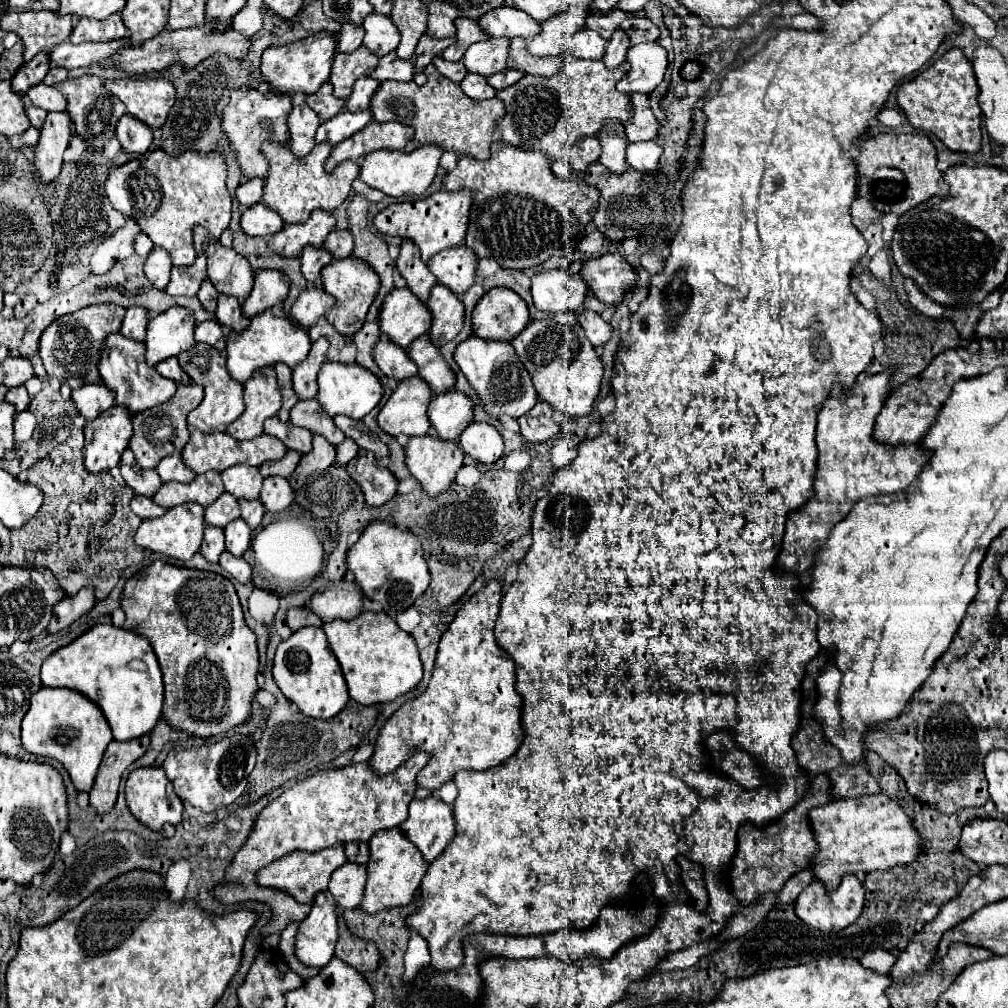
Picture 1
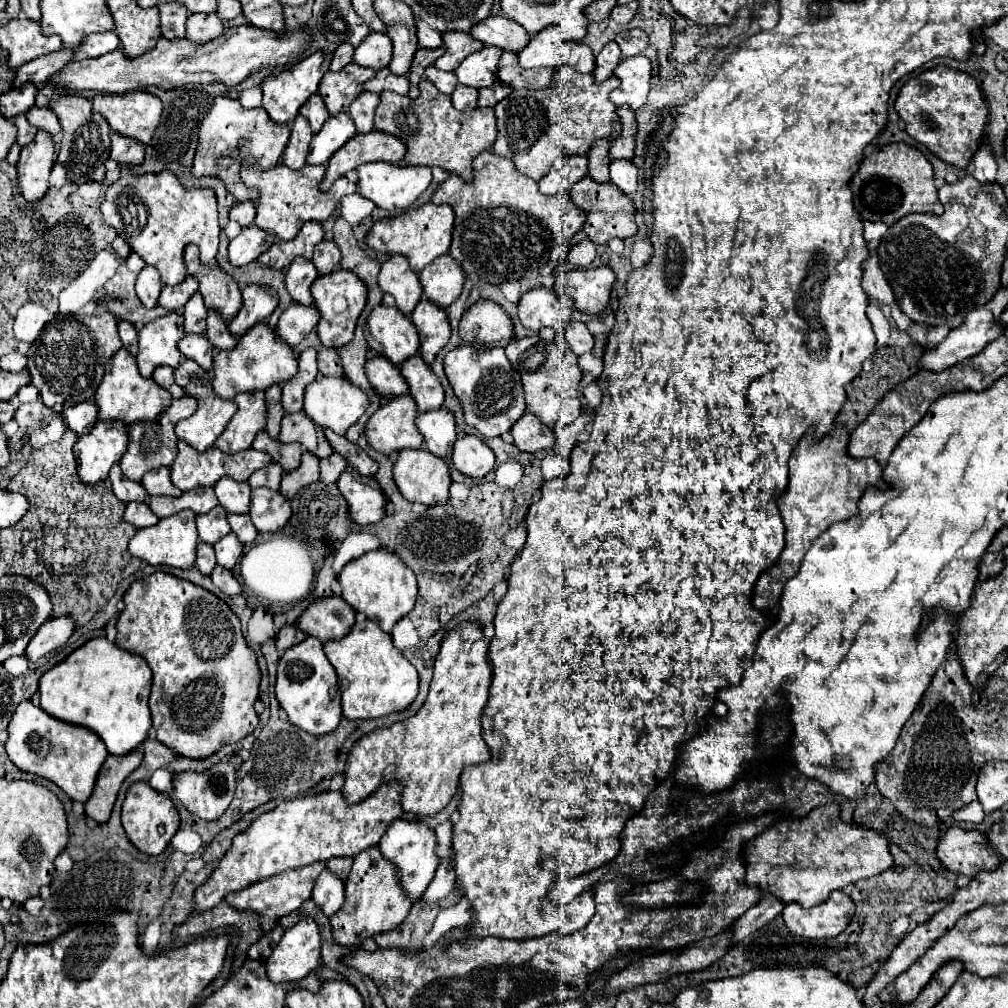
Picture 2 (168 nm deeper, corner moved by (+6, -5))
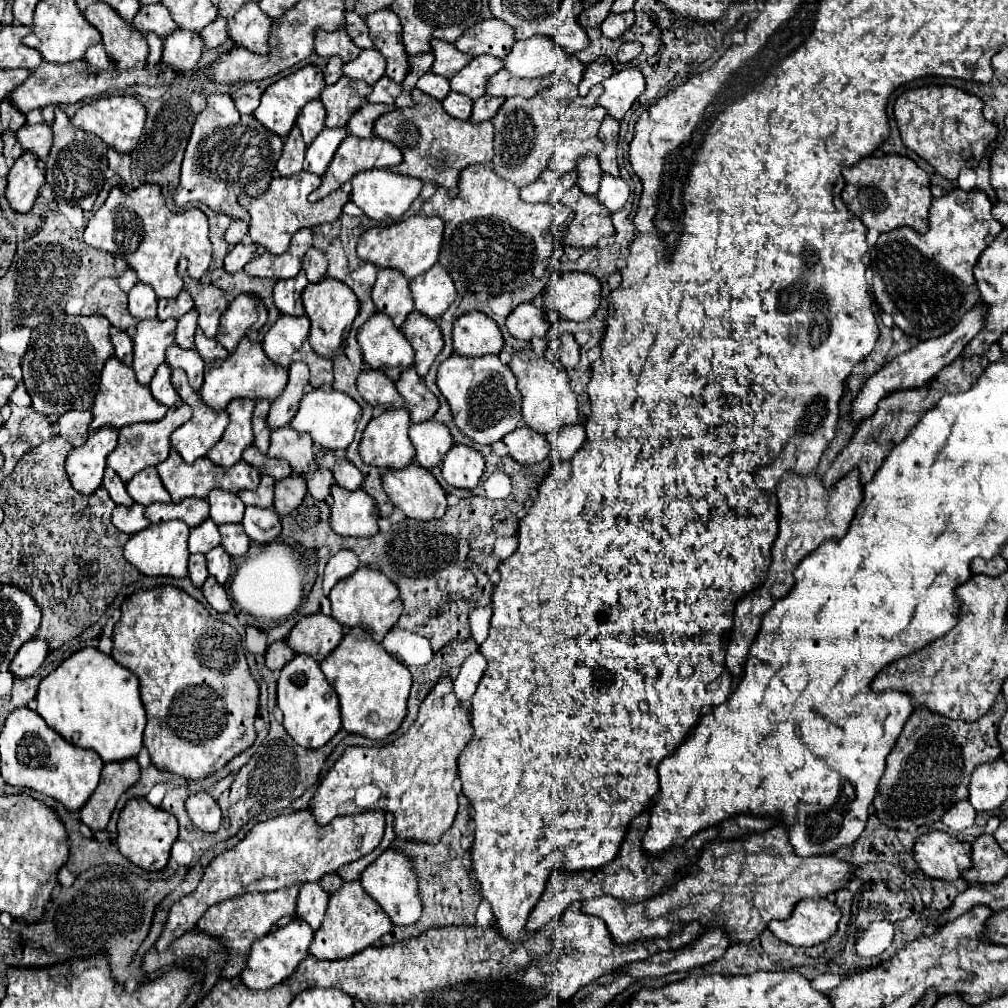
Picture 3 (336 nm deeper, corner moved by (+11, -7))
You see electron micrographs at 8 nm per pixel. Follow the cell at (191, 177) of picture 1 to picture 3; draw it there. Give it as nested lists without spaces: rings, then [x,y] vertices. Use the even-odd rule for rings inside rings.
[[[119,185],[111,189],[105,203],[91,215],[85,227],[85,243],[123,257],[129,267],[135,269],[139,281],[151,285],[157,297],[171,299],[183,289],[183,281],[177,273],[181,257],[189,259],[189,275],[201,279],[211,263],[209,219],[199,209],[171,211],[165,203],[161,187],[145,185],[131,191],[123,191]]]

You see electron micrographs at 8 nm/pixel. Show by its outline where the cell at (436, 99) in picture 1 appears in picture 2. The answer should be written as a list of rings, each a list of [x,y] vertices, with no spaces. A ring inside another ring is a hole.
[[[428,79],[420,81],[420,97],[416,101],[412,101],[406,95],[382,93],[374,117],[374,127],[406,143],[408,151],[406,157],[398,163],[400,167],[408,167],[408,165],[442,167],[444,171],[462,177],[466,183],[472,181],[472,159],[478,153],[490,149],[498,135],[492,107],[458,111],[452,107],[450,97],[440,93]]]

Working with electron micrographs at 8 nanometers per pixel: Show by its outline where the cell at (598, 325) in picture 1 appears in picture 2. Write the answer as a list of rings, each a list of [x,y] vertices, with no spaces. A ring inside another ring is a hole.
[[[580,321],[568,323],[566,341],[568,341],[568,347],[572,349],[572,353],[578,355],[578,357],[584,355],[584,353],[590,353],[590,349],[594,347],[594,337],[590,335],[588,327]]]

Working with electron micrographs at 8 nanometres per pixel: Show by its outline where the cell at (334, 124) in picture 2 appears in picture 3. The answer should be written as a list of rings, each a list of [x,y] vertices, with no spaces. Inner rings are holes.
[[[339,127],[339,129],[323,129],[317,139],[307,147],[305,153],[305,161],[303,161],[303,169],[315,175],[323,175],[329,161],[333,159],[333,153],[337,151],[337,147],[341,145],[341,141],[347,137],[347,129]]]

